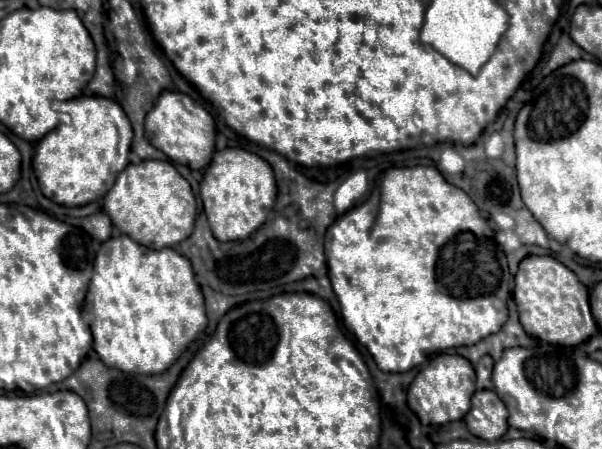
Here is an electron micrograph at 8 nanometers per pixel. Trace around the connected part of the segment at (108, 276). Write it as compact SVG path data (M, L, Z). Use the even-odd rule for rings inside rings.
M128 235L110 237L102 243L94 259L94 271L88 285L82 317L94 335L94 349L106 367L124 373L164 373L188 349L188 345L206 329L204 295L194 279L190 261L174 249L148 249Z

